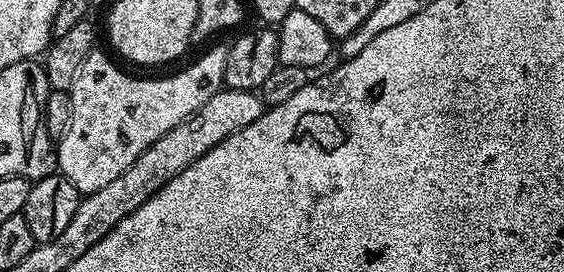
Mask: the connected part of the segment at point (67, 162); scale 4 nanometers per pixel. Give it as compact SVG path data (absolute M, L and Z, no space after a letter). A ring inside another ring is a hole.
M227 48L212 49L204 53L193 65L185 67L181 73L173 77L131 77L123 73L114 62L108 61L108 57L101 51L94 51L82 63L78 71L78 79L71 87L72 95L72 122L64 137L59 138L58 148L54 153L54 161L59 172L81 195L87 195L106 187L106 183L118 179L142 151L150 147L166 131L178 127L190 115L194 115L219 89L225 88L224 72L226 71Z

